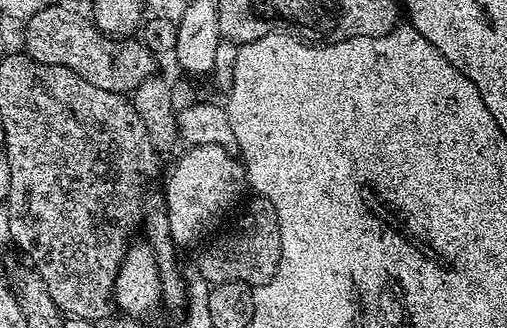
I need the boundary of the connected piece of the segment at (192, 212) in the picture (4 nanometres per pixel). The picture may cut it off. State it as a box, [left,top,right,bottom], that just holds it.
[162,145,246,247]

